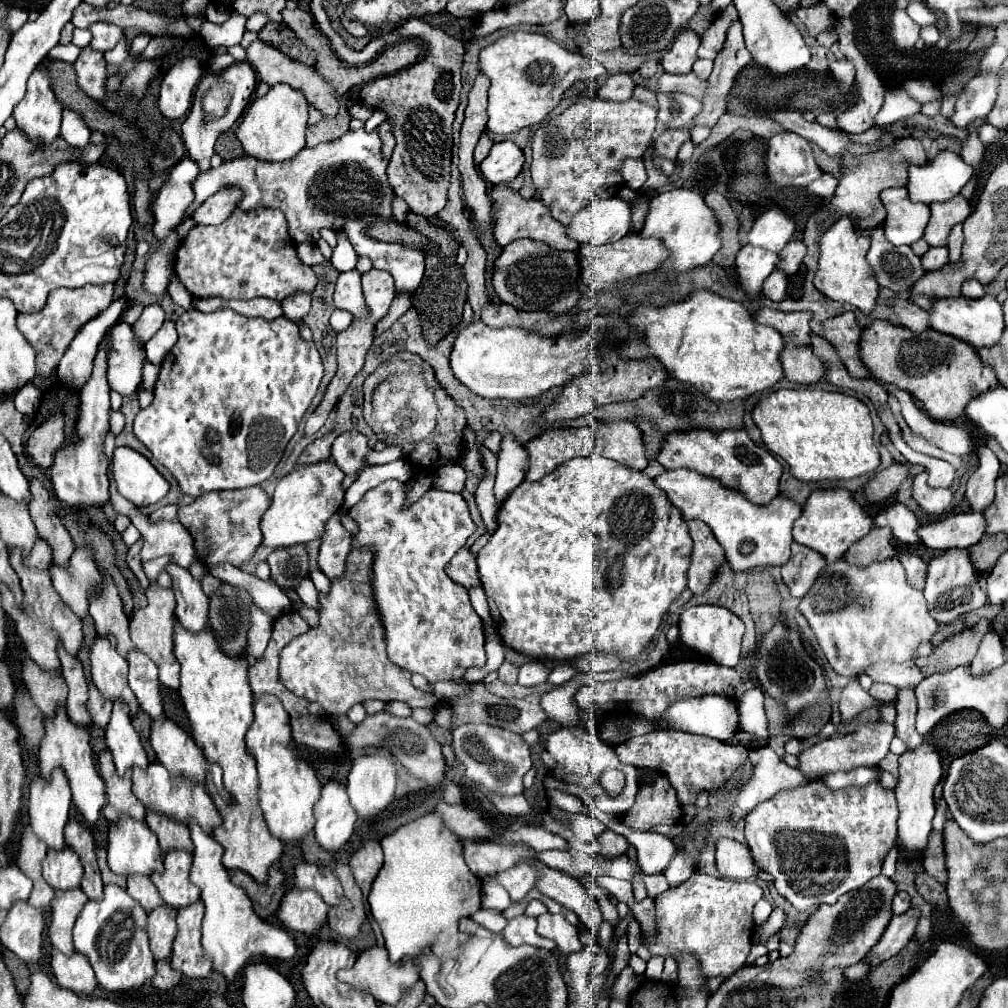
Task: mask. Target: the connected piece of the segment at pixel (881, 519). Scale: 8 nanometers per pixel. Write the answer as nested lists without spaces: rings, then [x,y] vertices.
[[[895,503],[889,509],[885,509],[881,515],[877,515],[875,525],[877,527],[891,527],[893,535],[903,543],[913,545],[913,543],[921,541],[917,535],[919,521],[917,521],[915,513],[901,503]]]

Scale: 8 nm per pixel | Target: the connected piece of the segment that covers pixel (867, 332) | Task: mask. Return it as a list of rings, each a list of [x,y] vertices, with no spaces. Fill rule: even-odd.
[[[875,321],[871,327],[863,329],[859,347],[859,355],[875,379],[909,391],[935,421],[963,415],[971,399],[999,387],[991,365],[983,363],[969,343],[935,329],[917,333],[907,327],[895,327],[889,321]]]

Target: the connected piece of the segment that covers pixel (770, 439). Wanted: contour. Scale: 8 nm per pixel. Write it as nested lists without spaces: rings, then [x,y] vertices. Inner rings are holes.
[[[779,389],[753,409],[763,443],[779,455],[799,481],[847,481],[877,471],[881,457],[873,443],[869,407],[851,395],[823,389]]]

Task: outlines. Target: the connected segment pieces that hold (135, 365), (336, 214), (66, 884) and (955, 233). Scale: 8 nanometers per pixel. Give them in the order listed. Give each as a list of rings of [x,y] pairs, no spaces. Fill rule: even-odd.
[[[115,323],[107,339],[107,381],[109,387],[123,397],[141,385],[141,365],[145,353],[133,337],[131,325]]]
[[[353,131],[353,133],[345,133],[339,139],[321,143],[317,147],[305,147],[303,151],[299,151],[299,155],[295,155],[293,159],[285,161],[285,163],[267,163],[267,161],[259,161],[253,159],[249,155],[225,161],[221,167],[217,169],[209,169],[209,173],[199,175],[193,181],[193,191],[195,191],[195,203],[193,209],[197,205],[201,205],[207,197],[211,197],[213,193],[217,193],[221,187],[225,185],[237,185],[243,189],[245,197],[241,199],[239,209],[243,211],[255,211],[255,209],[279,209],[289,225],[289,235],[293,237],[295,243],[315,243],[319,239],[319,231],[323,227],[327,229],[335,229],[335,231],[345,231],[351,245],[357,249],[359,257],[369,257],[375,269],[383,269],[387,273],[393,275],[397,291],[415,291],[423,279],[425,273],[425,255],[419,249],[409,249],[397,243],[381,243],[381,241],[373,241],[369,239],[363,229],[373,223],[375,219],[391,219],[391,185],[387,181],[387,161],[383,161],[381,157],[381,139],[377,135],[377,131]]]
[[[65,847],[61,853],[53,853],[53,851],[47,853],[43,861],[43,879],[55,891],[79,889],[81,877],[83,877],[83,865],[69,847]]]
[[[955,225],[951,235],[949,235],[949,243],[947,243],[947,249],[949,249],[949,261],[951,263],[957,263],[959,257],[961,257],[961,247],[963,247],[963,229],[961,225]]]

